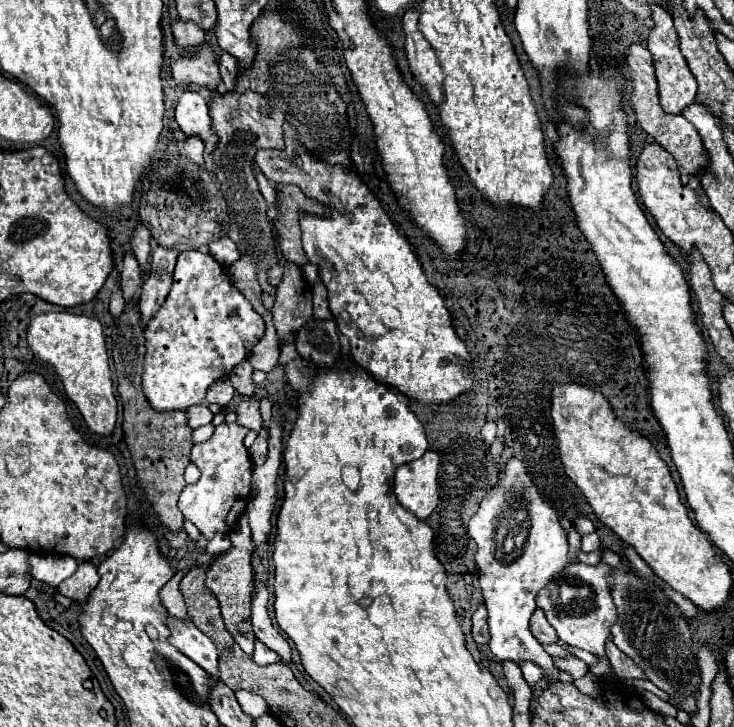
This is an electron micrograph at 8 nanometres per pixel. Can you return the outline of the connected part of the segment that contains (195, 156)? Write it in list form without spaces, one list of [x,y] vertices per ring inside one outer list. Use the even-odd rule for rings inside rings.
[[[187,138],[181,154],[187,156],[187,158],[191,158],[197,164],[203,164],[203,154],[201,152],[203,152],[203,144],[199,142],[199,138]]]

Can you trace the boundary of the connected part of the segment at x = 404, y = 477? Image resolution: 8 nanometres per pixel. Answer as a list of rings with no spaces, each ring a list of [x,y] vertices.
[[[427,450],[419,460],[403,464],[403,468],[395,472],[397,500],[421,520],[425,520],[435,510],[439,500],[437,468],[437,452]]]

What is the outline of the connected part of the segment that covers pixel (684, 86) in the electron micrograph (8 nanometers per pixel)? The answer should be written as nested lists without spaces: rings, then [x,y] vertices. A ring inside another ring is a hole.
[[[651,4],[651,10],[653,10],[653,22],[655,22],[655,28],[651,30],[649,34],[649,52],[653,56],[653,66],[655,66],[655,72],[657,72],[657,82],[659,82],[659,100],[661,100],[661,106],[667,114],[681,114],[691,102],[695,102],[695,96],[697,96],[697,80],[695,76],[691,74],[681,50],[679,50],[679,36],[675,32],[675,26],[673,26],[673,18],[667,10],[663,10],[661,6],[655,6]]]

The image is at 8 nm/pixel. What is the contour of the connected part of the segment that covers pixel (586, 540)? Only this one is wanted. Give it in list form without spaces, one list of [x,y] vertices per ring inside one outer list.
[[[595,532],[585,534],[581,538],[581,548],[583,548],[583,552],[595,552],[595,550],[599,550],[599,536]]]

